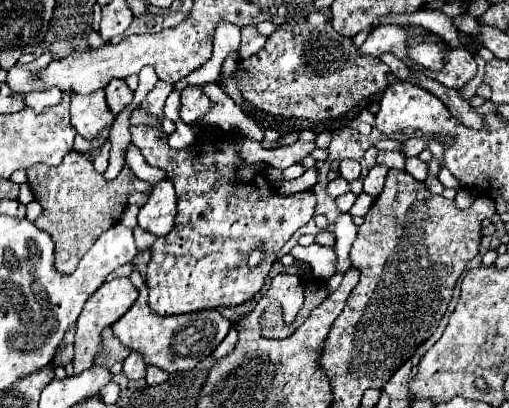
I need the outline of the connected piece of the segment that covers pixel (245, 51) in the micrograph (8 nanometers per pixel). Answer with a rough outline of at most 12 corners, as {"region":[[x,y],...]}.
{"region":[[255,25],[241,27],[239,59],[263,49],[267,37]]}

